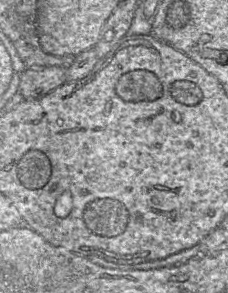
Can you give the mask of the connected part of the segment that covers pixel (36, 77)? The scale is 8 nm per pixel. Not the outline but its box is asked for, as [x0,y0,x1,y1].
[18,66,67,100]

